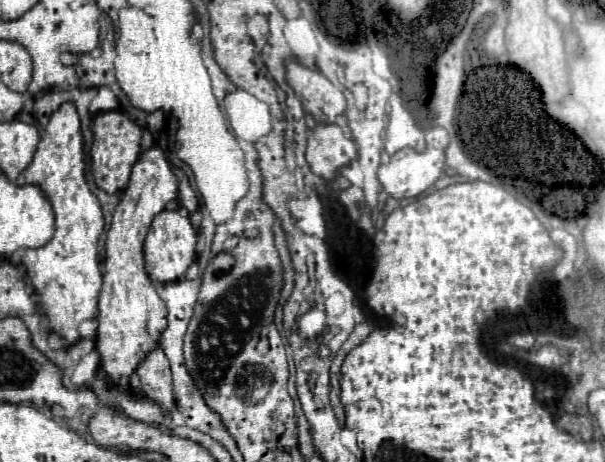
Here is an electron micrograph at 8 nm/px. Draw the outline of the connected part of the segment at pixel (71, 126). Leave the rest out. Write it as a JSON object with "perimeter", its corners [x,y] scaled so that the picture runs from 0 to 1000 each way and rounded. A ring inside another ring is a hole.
{"perimeter":[[[107,221],[98,238],[84,247],[81,268],[68,281],[68,303],[61,316],[61,329],[55,338],[55,351],[31,377],[28,398],[61,398],[84,433],[91,455],[91,506],[88,515],[68,532],[68,537],[48,537],[41,541],[38,571],[45,584],[45,597],[51,602],[51,615],[58,619],[58,632],[64,641],[64,654],[71,662],[74,684],[81,688],[81,706],[91,723],[104,727],[111,736],[107,749],[131,736],[131,701],[137,693],[150,693],[160,680],[160,641],[167,628],[167,584],[162,552],[164,506],[170,502],[170,463],[160,429],[150,420],[144,390],[140,390],[140,333],[137,333],[137,290],[134,290],[134,264],[127,234],[117,221]]]}

